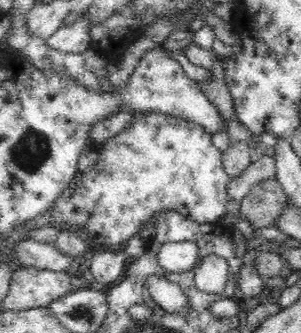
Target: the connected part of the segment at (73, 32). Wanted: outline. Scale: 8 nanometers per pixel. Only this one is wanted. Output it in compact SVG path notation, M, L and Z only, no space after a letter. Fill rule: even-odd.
M82 17L73 25L63 26L46 39L46 44L53 50L67 54L86 51L91 44L90 29L93 28L90 18Z

